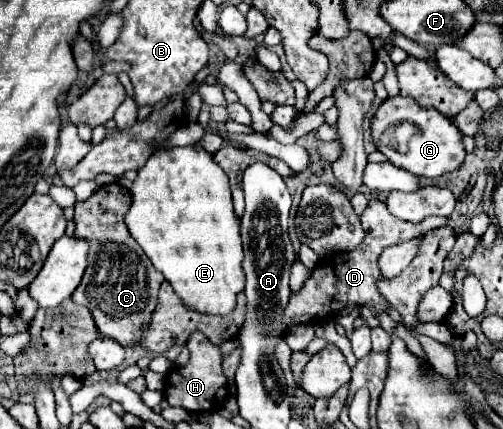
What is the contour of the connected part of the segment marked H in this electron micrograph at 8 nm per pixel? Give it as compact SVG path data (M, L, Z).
M193 333L187 341L187 349L191 351L189 363L165 375L165 399L169 405L179 405L191 413L211 413L219 409L227 397L227 377L219 365L219 347L211 345L203 333Z

